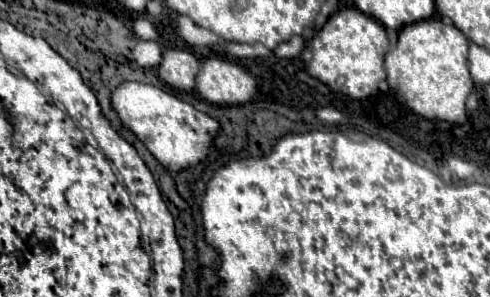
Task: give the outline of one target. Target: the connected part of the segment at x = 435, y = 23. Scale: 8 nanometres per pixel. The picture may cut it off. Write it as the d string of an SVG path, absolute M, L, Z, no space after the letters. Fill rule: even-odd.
M437 18L415 22L399 32L397 46L385 56L387 84L397 98L423 118L459 124L467 120L466 100L473 90L467 68L469 42L455 26L445 26Z

